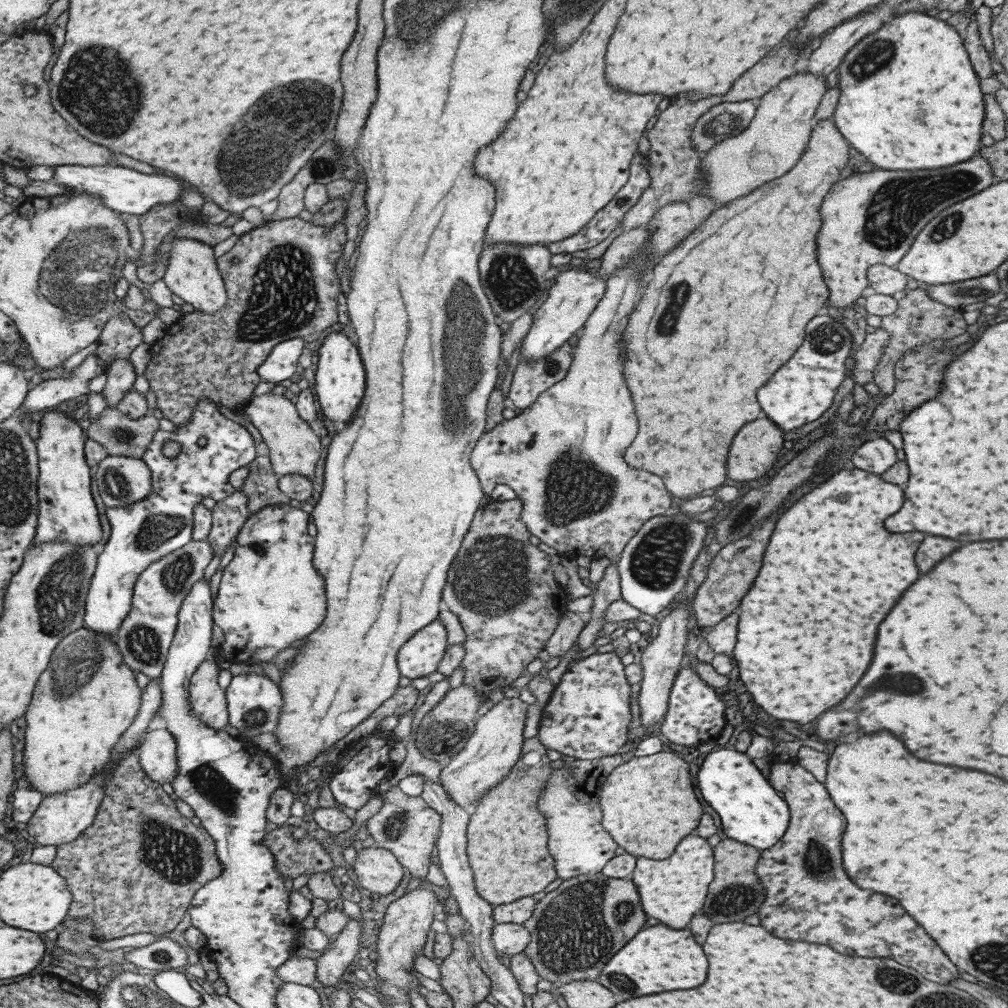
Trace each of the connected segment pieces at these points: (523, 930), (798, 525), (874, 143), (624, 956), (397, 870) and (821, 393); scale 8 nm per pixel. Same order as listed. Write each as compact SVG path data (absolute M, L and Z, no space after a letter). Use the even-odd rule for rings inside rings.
M512 922L495 923L491 934L494 948L506 957L522 952L530 942L529 938L530 933L524 925Z
M840 468L829 476L830 478L826 482L818 484L812 492L808 492L800 500L796 500L776 522L776 528L774 528L770 542L766 546L762 568L754 580L754 586L750 588L750 592L740 602L740 618L738 618L740 622L738 622L738 636L736 636L736 648L734 648L734 656L736 656L738 668L740 668L738 676L746 684L751 696L756 698L755 704L762 706L770 716L778 720L791 720L800 724L810 722L816 716L820 716L822 712L826 712L828 708L840 704L840 700L844 700L852 692L852 688L858 684L858 680L864 676L864 672L868 670L868 666L872 662L878 624L886 618L886 614L896 604L900 594L910 584L914 584L920 576L920 570L914 564L914 552L918 550L920 542L926 538L926 534L922 534L922 532L890 534L888 530L884 530L884 520L890 514L898 512L902 502L904 502L902 488L884 482L880 478L881 475L872 474L859 468L852 470Z
M919 11L894 16L854 44L837 69L839 97L833 122L849 145L878 168L944 168L978 154L984 133L984 94L959 32L947 21Z
M659 923L640 930L630 944L619 950L610 962L603 966L598 982L613 992L616 1002L624 1002L636 996L658 994L666 990L698 988L706 980L706 954L688 930L674 930Z
M378 846L363 847L350 868L358 876L360 886L383 896L391 894L408 872L393 852Z
M820 313L806 326L804 344L796 354L768 380L766 388L758 390L758 402L768 418L775 422L783 434L814 422L826 412L834 400L838 386L846 372L846 358L851 355L854 339L833 316Z

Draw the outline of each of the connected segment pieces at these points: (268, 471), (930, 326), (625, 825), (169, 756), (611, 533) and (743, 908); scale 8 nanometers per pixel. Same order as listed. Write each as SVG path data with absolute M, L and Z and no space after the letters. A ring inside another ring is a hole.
M258 456L248 468L248 476L240 489L247 496L250 515L271 504L290 502L291 498L280 490L280 476L273 471L268 456Z
M917 288L914 290L906 289L905 291L906 296L897 302L897 309L892 314L882 317L880 328L886 330L886 334L891 336L891 341L887 344L873 374L873 382L880 388L878 399L894 392L896 363L909 350L916 349L917 346L924 344L925 346L941 344L946 340L964 334L970 328L962 317L962 309L946 306L941 302L930 299L927 290Z
M668 749L618 766L604 782L599 803L602 827L614 842L628 854L652 860L668 858L678 842L692 834L704 812L694 794L688 764Z
M167 729L145 732L138 750L144 773L154 782L172 784L178 774L176 741Z
M696 193L693 197L688 197L684 202L683 200L679 200L678 203L670 203L659 208L657 214L650 220L648 228L645 229L649 232L645 249L635 259L624 263L622 268L618 268L616 272L612 273L610 280L607 280L604 296L602 296L602 299L598 302L598 306L596 306L592 315L584 323L582 329L583 334L580 336L580 340L578 340L578 344L576 344L576 348L573 350L573 359L567 375L563 376L561 381L553 384L549 389L541 392L538 395L538 400L536 400L530 408L522 410L520 414L510 420L504 419L489 431L484 431L475 442L475 447L472 449L469 459L473 471L476 472L479 478L482 492L485 495L490 495L497 484L510 486L516 493L516 498L522 501L521 521L526 525L526 528L531 534L534 534L536 538L540 538L542 543L556 549L561 557L577 559L578 556L588 556L588 558L596 560L606 556L606 558L612 561L618 561L621 558L624 548L628 545L631 538L636 536L636 533L642 528L642 525L655 516L665 514L670 510L670 506L672 506L672 494L668 492L660 476L654 476L654 474L642 472L642 470L634 470L634 468L628 466L624 460L626 448L628 448L628 446L632 444L632 440L636 438L638 420L636 420L636 414L634 414L634 402L632 402L630 390L628 390L628 386L626 386L626 379L622 368L622 366L624 366L625 369L625 352L627 352L627 350L624 350L624 342L622 342L622 339L624 339L624 330L629 321L629 317L634 313L636 306L640 303L648 280L650 280L650 272L652 271L649 271L649 274L642 280L642 277L646 274L646 271L642 270L645 266L645 262L647 262L647 260L653 260L653 258L660 258L661 260L662 256L666 256L675 246L678 246L683 240L686 240L688 236L691 236L693 232L701 228L710 218L710 215L713 214L715 208L717 208L717 202L711 199L710 195L707 196L706 193Z
M730 838L718 842L713 851L715 858L714 881L709 884L706 902L698 914L708 916L716 924L740 922L740 920L756 914L761 908L766 894L764 885L758 880L755 871L761 851Z

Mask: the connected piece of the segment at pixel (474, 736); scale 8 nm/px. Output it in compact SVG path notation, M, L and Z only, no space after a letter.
M504 697L476 721L461 752L444 763L444 768L440 771L440 783L448 797L458 806L473 810L478 800L494 786L502 783L508 777L508 772L518 763L525 740L523 734L528 707L519 697Z

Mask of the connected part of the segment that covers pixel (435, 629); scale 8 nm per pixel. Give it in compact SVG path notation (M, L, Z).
M438 620L416 631L398 653L397 665L401 676L415 679L436 672L449 645L446 638L446 628Z

